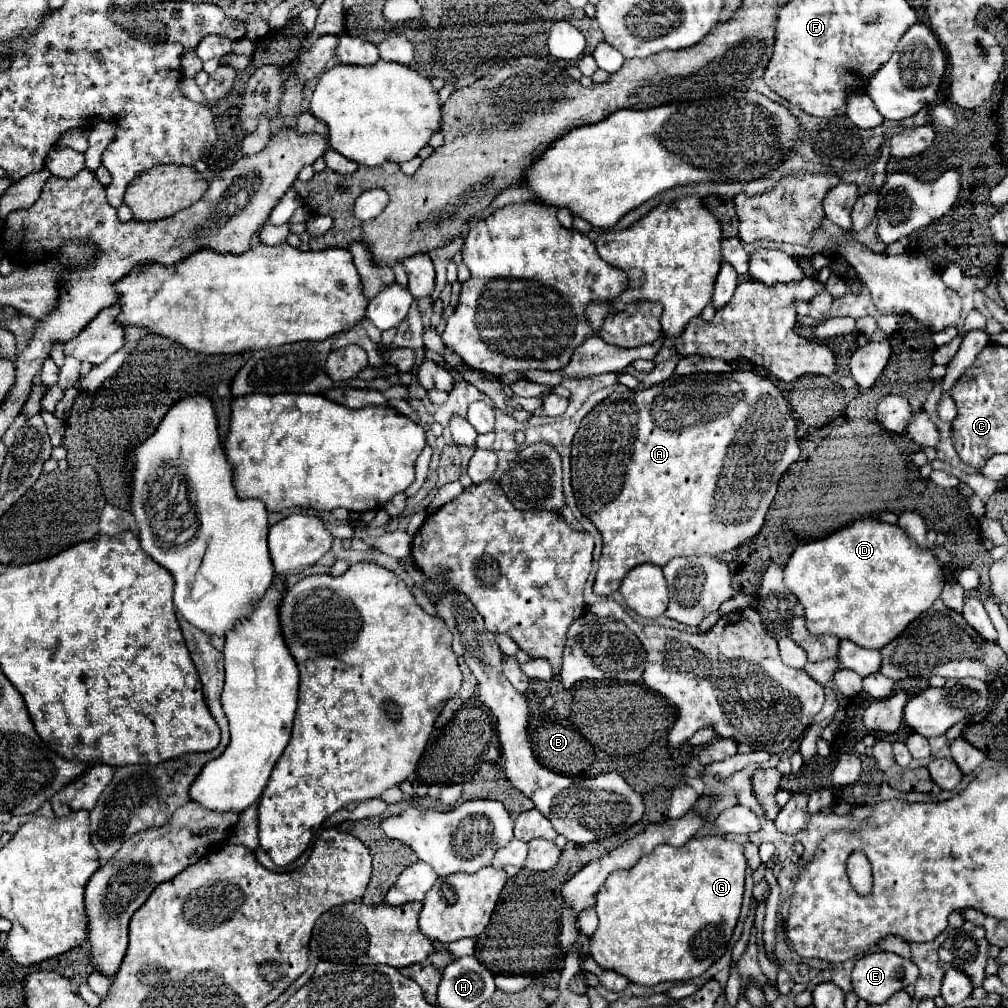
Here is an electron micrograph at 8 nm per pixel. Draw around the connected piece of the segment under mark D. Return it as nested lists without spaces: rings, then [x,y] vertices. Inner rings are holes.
[[[859,519],[823,539],[797,547],[785,567],[785,585],[797,595],[799,603],[803,603],[807,629],[811,633],[829,633],[867,649],[881,649],[941,595],[943,571],[937,557],[931,551],[921,549],[899,525]]]

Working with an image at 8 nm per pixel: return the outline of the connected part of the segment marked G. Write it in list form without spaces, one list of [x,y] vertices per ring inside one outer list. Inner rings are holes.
[[[721,835],[691,837],[683,847],[659,845],[643,855],[631,869],[611,873],[597,893],[599,927],[591,937],[591,957],[609,971],[637,985],[687,981],[705,973],[727,949],[743,901],[745,885],[743,845]]]

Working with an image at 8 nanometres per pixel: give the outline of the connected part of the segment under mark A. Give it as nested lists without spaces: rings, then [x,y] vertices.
[[[731,371],[731,373],[693,373],[693,375],[673,375],[671,379],[667,381],[661,381],[649,389],[643,389],[643,391],[633,391],[633,393],[613,393],[609,395],[607,399],[603,399],[599,405],[595,405],[591,409],[591,413],[585,415],[585,419],[581,421],[581,427],[579,431],[575,433],[575,439],[573,439],[573,445],[571,445],[571,471],[573,471],[573,491],[575,491],[575,499],[577,499],[577,505],[579,505],[579,511],[599,529],[601,537],[603,537],[603,553],[601,553],[601,559],[599,559],[599,571],[597,571],[597,577],[595,577],[595,585],[593,585],[593,591],[595,595],[599,597],[607,597],[611,593],[615,593],[619,587],[621,587],[621,581],[623,577],[637,565],[643,565],[643,563],[653,563],[653,565],[667,565],[673,557],[689,557],[689,555],[721,555],[721,553],[727,553],[727,551],[733,551],[737,549],[741,543],[745,543],[747,539],[755,537],[763,525],[763,519],[767,515],[767,509],[777,493],[777,483],[781,479],[781,475],[789,469],[789,465],[793,465],[797,459],[799,459],[799,445],[797,445],[797,439],[795,439],[795,445],[787,445],[787,425],[775,425],[775,417],[759,417],[759,409],[763,409],[763,405],[771,405],[771,409],[779,409],[779,413],[787,413],[787,403],[785,399],[781,397],[779,389],[773,385],[773,381],[769,377],[761,377],[761,375],[755,375],[753,371]]]

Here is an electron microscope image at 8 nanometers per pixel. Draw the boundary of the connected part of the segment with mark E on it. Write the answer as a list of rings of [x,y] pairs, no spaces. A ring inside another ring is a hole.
[[[869,953],[855,963],[853,991],[869,1005],[885,1003],[887,997],[913,985],[919,969],[911,959],[903,959],[895,953]]]

